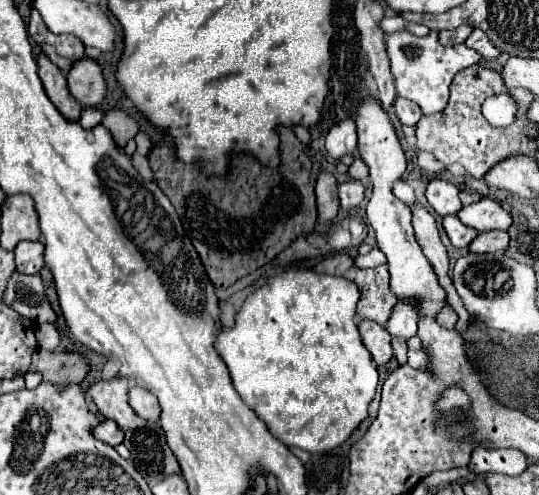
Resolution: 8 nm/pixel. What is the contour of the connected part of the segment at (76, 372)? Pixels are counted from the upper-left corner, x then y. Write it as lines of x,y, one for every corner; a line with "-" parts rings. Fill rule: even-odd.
45,349
35,351
35,371
59,387
67,383
81,383
89,373
89,363
79,353
51,353

